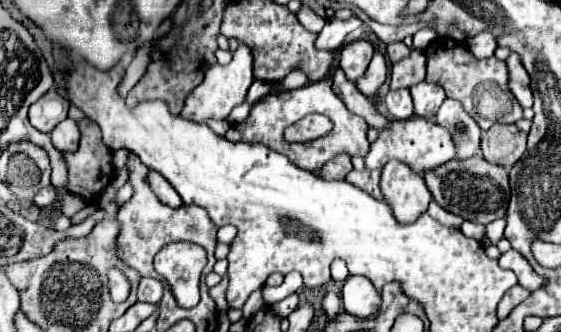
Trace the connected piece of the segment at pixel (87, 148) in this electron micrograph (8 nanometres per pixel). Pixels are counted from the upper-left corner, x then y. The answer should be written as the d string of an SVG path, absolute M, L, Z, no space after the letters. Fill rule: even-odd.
M82 118L78 122L78 128L82 132L80 148L76 152L64 152L64 162L68 166L68 192L84 198L86 204L94 204L100 200L104 188L110 184L114 176L114 164L112 164L112 150L102 142L100 128L90 118Z

